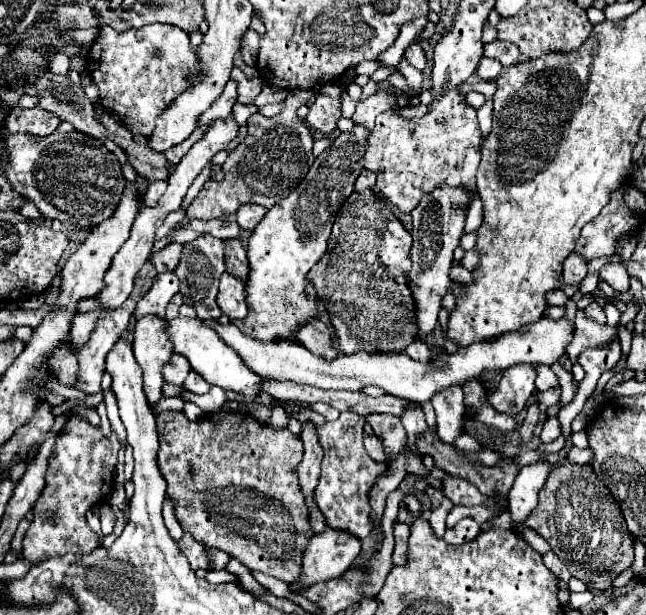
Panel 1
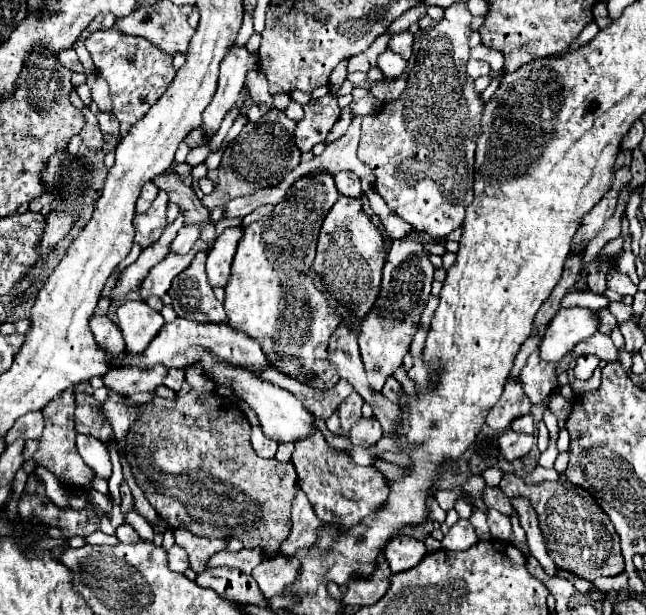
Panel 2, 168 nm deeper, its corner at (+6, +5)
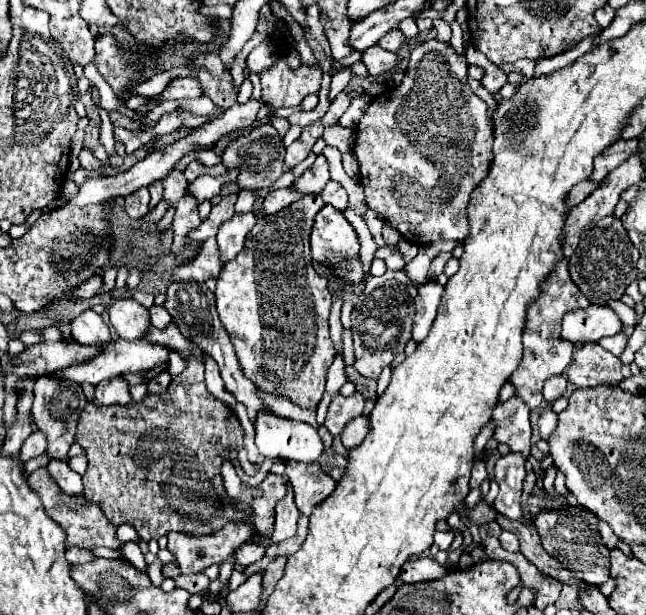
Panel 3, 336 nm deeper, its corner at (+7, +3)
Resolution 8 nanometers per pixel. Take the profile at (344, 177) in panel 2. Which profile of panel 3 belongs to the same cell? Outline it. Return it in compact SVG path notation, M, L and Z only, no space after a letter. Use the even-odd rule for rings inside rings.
M329 181L327 187L321 191L321 197L325 203L333 205L335 209L345 211L345 207L347 207L347 191L337 181Z

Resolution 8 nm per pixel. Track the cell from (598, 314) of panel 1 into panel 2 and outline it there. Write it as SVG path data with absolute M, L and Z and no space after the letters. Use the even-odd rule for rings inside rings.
M602 309L602 311L598 311L598 313L602 313L602 329L600 329L600 333L610 335L612 329L618 327L618 323L614 323L614 315L612 315L608 309Z

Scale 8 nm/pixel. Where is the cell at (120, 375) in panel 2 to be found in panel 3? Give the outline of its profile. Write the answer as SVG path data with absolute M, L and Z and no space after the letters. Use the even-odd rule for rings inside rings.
M123 377L117 379L107 379L95 385L95 403L97 405L127 405L133 401L129 383Z

